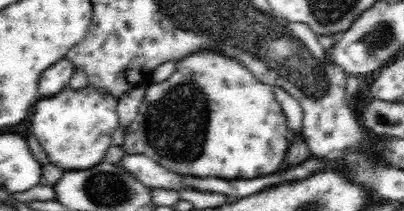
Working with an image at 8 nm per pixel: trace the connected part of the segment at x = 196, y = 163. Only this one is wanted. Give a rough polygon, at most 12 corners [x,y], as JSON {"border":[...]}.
{"border":[[218,51],[147,82],[133,154],[177,175],[281,170],[274,86]]}

